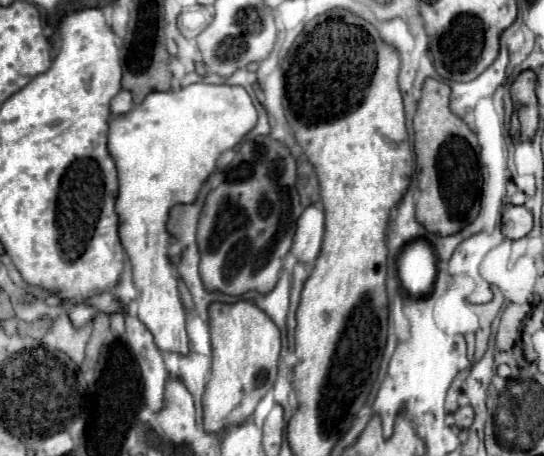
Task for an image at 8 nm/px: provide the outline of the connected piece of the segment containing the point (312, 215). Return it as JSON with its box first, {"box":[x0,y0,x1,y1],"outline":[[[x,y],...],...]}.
{"box":[292,203,326,263],"outline":[[[312,203],[302,211],[302,215],[298,217],[298,227],[296,227],[294,245],[292,245],[292,253],[296,255],[298,261],[310,263],[316,259],[322,247],[324,225],[326,225],[326,219],[320,203]]]}

